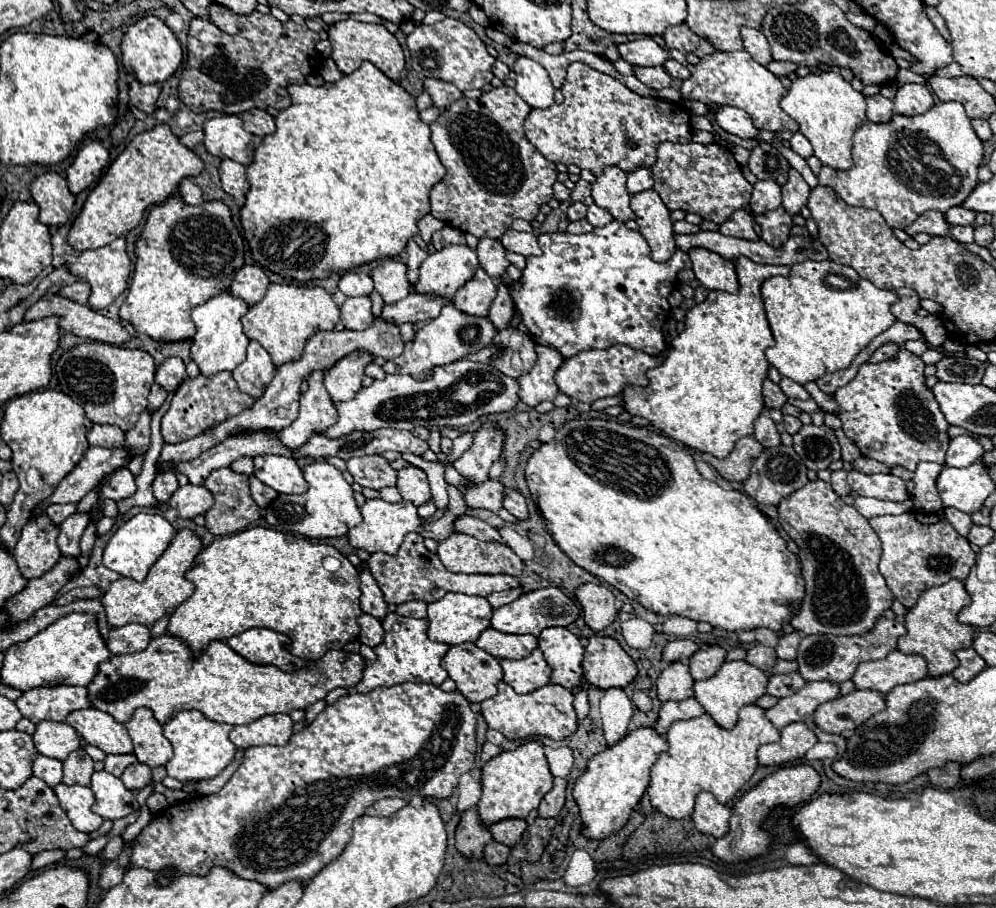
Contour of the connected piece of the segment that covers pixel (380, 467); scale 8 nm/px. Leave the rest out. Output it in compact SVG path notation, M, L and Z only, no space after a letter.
M378 454L350 458L346 464L354 482L358 482L362 488L382 490L386 486L396 486L396 470Z

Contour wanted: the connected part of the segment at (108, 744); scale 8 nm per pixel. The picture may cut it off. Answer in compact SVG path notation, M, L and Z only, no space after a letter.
M96 708L76 710L66 722L82 736L84 742L104 750L106 754L130 754L132 740L124 724L116 722L110 714Z

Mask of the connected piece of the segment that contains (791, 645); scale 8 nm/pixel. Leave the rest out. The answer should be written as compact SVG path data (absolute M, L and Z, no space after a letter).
M792 632L792 634L780 636L780 642L776 646L776 656L780 660L794 660L800 640L802 640L802 634L800 632Z

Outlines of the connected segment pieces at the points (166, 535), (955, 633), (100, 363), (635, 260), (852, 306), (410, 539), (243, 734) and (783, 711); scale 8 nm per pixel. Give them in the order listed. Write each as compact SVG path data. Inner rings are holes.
M136 514L128 522L120 524L118 530L110 536L104 548L104 566L118 572L120 576L134 578L142 582L150 570L150 566L160 558L160 554L170 546L174 538L172 524L160 514Z
M950 580L948 584L928 588L920 594L918 602L914 608L906 612L906 634L898 638L898 650L904 654L918 654L926 660L928 664L928 676L944 676L950 674L958 666L958 658L954 656L956 650L960 648L970 648L972 646L972 634L974 628L960 624L956 620L958 612L970 602L968 592L964 590L964 584L960 580Z
M86 342L64 352L56 360L58 390L80 402L94 424L118 426L124 432L134 428L140 412L148 404L148 392L154 382L154 360L144 350L130 350L104 342Z
M612 220L604 228L594 228L588 234L540 234L538 236L542 256L530 256L526 268L522 270L520 282L504 282L512 294L514 308L520 312L524 326L536 344L558 350L564 360L576 356L578 352L592 348L610 348L614 344L632 346L646 354L662 354L666 342L662 336L662 326L670 314L668 296L676 286L676 274L682 268L690 268L692 262L688 252L676 248L668 262L654 262L648 252L648 244L640 232L628 230L622 222Z
M806 260L790 268L790 276L774 276L762 282L762 300L766 316L776 340L776 346L766 350L766 360L786 378L806 384L816 382L828 372L838 372L850 366L854 356L878 334L888 330L896 318L890 312L890 304L898 300L892 290L880 290L872 282L860 278L850 266L836 264L832 260L814 262Z
M418 532L406 534L404 542L398 550L398 556L388 556L384 552L374 552L368 560L370 574L378 582L384 600L388 604L402 604L408 600L424 600L424 602L434 602L440 600L446 592L462 592L470 596L490 596L492 592L498 590L510 590L520 586L518 578L508 576L508 574L454 574L448 572L438 554L430 552L424 546L424 538Z
M270 714L262 716L250 724L234 726L230 732L230 740L238 748L246 746L264 746L264 744L276 744L282 746L292 736L292 718L288 714Z
M810 682L792 696L780 698L776 706L766 710L766 718L776 726L776 730L782 730L792 722L802 722L806 716L812 716L818 704L830 702L836 696L838 696L838 684Z

